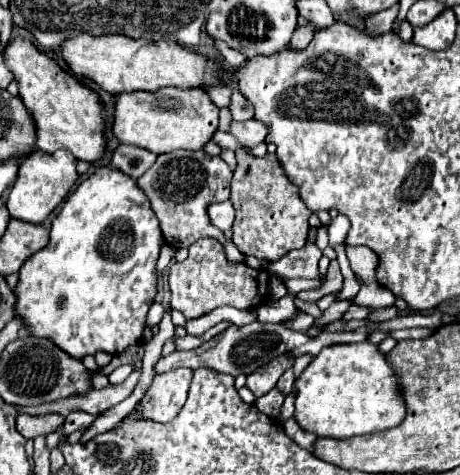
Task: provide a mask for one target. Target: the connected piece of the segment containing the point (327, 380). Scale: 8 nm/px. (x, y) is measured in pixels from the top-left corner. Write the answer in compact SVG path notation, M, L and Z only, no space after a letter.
M336 343L324 347L304 373L294 381L296 411L294 419L304 429L318 437L350 439L396 427L406 411L400 391L396 389L392 367L376 345L364 343Z

